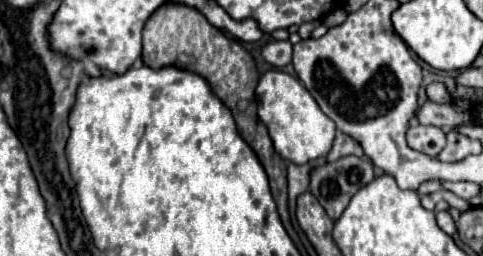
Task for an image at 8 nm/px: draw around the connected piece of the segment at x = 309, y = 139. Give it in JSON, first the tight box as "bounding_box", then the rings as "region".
{"bounding_box":[256,70,336,164],"region":[[[268,70],[258,82],[256,96],[258,116],[268,126],[274,148],[284,160],[290,160],[294,164],[306,164],[330,152],[336,134],[336,124],[320,110],[312,94],[300,84],[298,78],[282,70]]]}

